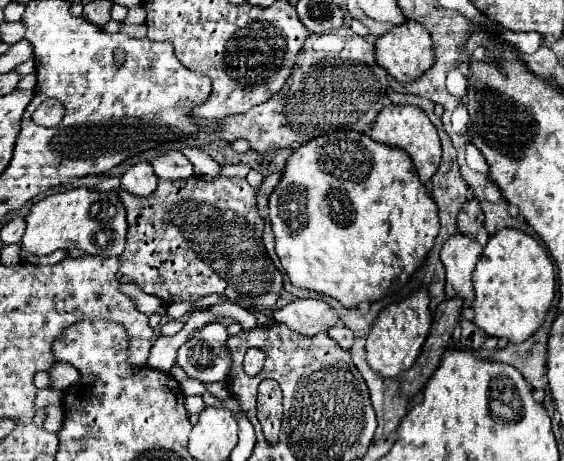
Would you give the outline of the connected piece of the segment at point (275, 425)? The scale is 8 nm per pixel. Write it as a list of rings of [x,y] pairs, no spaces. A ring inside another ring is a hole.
[[[263,380],[259,384],[257,396],[257,418],[263,426],[265,438],[275,444],[279,440],[279,426],[283,418],[283,404],[281,404],[281,388],[275,380]]]

